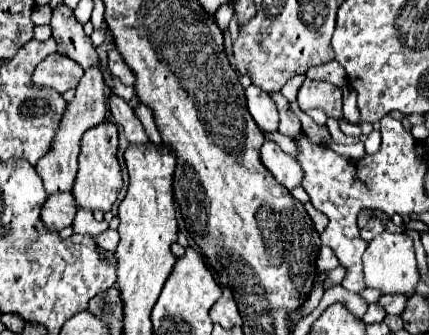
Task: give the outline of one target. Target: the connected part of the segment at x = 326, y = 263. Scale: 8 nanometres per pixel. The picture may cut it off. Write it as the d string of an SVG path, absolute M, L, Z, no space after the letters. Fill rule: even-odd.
M325 245L321 247L321 253L319 253L319 269L317 269L317 273L321 273L321 271L331 271L331 269L335 269L339 265L339 259L335 257L335 253L331 253L331 249L327 249Z

